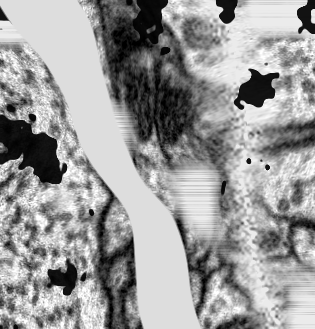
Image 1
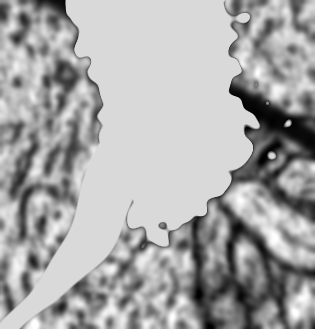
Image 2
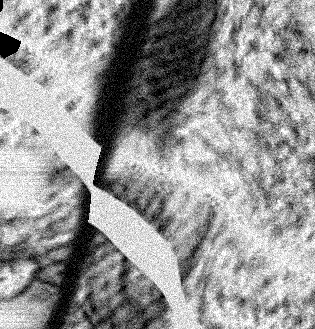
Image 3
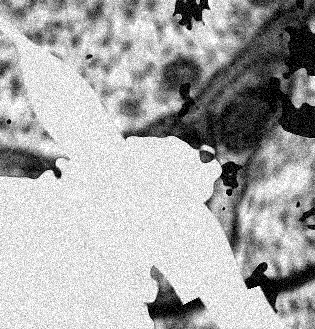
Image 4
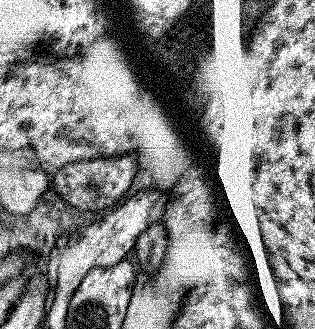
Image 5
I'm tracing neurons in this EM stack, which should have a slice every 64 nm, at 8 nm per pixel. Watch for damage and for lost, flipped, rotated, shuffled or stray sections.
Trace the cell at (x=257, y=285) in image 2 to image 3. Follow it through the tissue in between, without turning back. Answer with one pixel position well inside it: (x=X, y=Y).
(x=106, y=295)

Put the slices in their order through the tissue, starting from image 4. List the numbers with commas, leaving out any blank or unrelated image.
4, 1, 3, 5, 2

